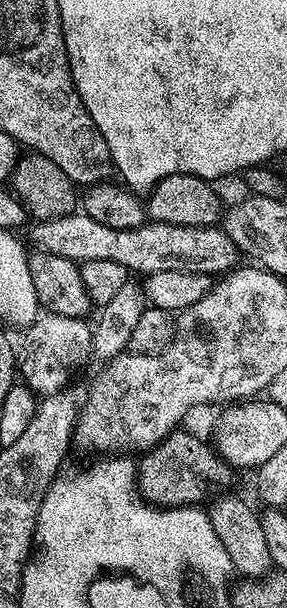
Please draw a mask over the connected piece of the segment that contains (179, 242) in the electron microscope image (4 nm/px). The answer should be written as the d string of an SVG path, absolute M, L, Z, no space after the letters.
M76 211L68 217L52 217L36 220L30 226L31 241L40 253L61 255L65 259L82 263L93 259L113 259L132 274L150 275L157 271L193 271L223 275L236 268L241 252L222 228L205 226L175 226L165 222L144 223L137 229L105 227L97 219L89 219L86 213Z

